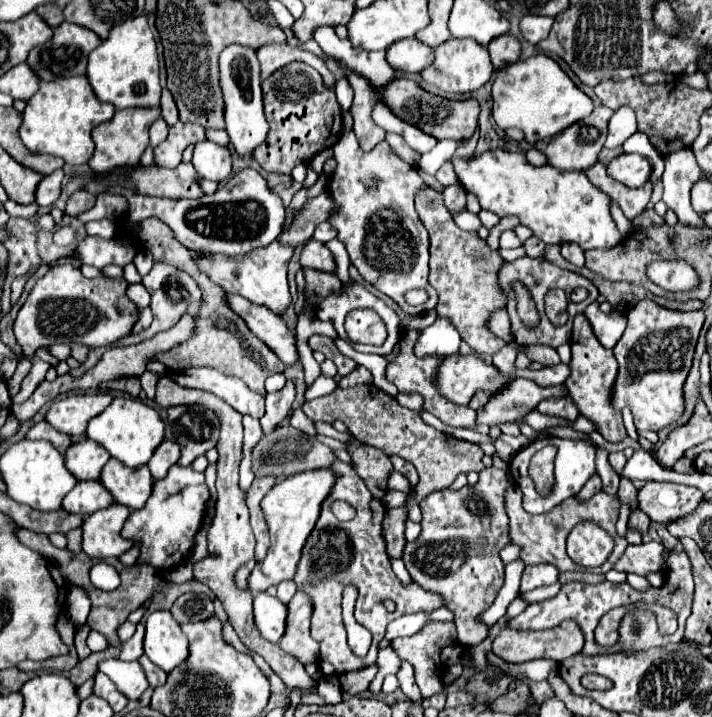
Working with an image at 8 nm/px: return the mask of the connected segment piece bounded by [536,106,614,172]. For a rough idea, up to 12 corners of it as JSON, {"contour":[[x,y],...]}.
{"contour":[[598,106],[552,140],[536,142],[550,166],[586,172],[614,112]]}

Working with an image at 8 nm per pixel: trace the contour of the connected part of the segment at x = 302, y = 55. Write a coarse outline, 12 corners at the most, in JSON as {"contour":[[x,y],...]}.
{"contour":[[268,44],[260,48],[260,80],[278,68],[298,60],[316,68],[326,84],[334,76],[324,58],[288,44]]}

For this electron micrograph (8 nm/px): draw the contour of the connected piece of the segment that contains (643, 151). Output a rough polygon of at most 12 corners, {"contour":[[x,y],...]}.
{"contour":[[634,132],[624,142],[624,152],[650,160],[650,182],[660,182],[664,160],[644,132]]}

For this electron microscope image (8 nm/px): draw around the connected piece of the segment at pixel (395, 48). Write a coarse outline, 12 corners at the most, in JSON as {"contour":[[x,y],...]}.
{"contour":[[416,38],[396,40],[386,62],[396,72],[420,72],[432,48]]}

